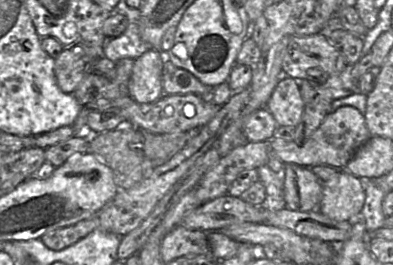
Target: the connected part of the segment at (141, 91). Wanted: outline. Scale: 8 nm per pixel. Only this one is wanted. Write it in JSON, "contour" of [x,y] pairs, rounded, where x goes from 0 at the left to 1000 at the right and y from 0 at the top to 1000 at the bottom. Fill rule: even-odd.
{"contour":[[[384,185],[341,226],[326,347],[349,389],[389,389],[417,358],[412,328],[417,226],[420,211],[399,185]]]}

